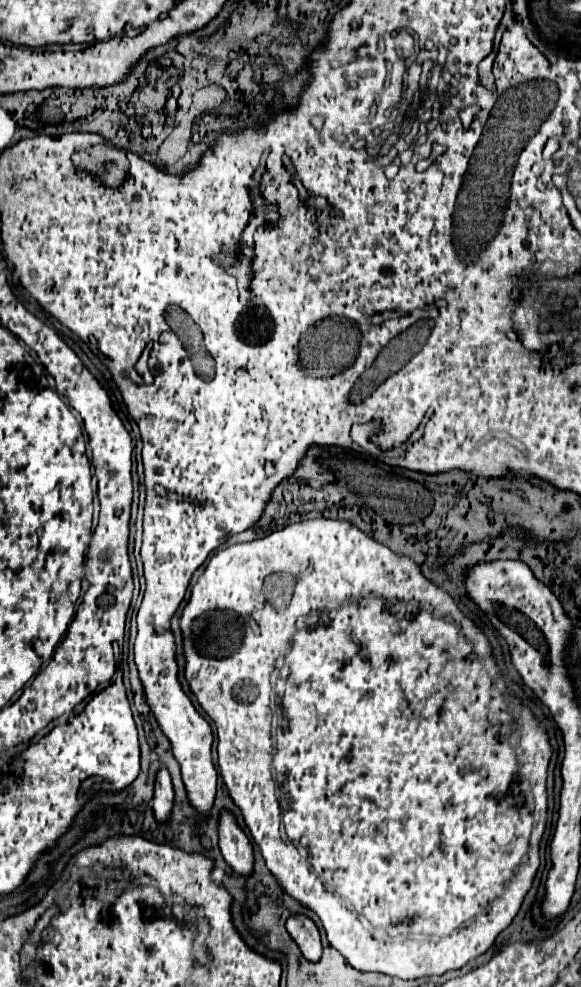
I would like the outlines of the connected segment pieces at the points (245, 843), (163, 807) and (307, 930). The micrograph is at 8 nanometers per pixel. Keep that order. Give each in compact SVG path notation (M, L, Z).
M221 810L217 832L219 832L219 848L227 864L233 868L233 872L249 876L253 870L253 850L249 838L239 828L231 810Z
M161 768L157 772L157 780L155 780L155 796L151 800L155 818L159 822L167 822L171 808L173 808L173 784L171 784L171 776L169 770Z
M293 914L287 920L287 930L291 934L291 938L297 942L297 946L301 948L303 956L311 962L317 962L321 958L321 938L319 938L319 930L315 926L315 922L305 916L305 914Z

